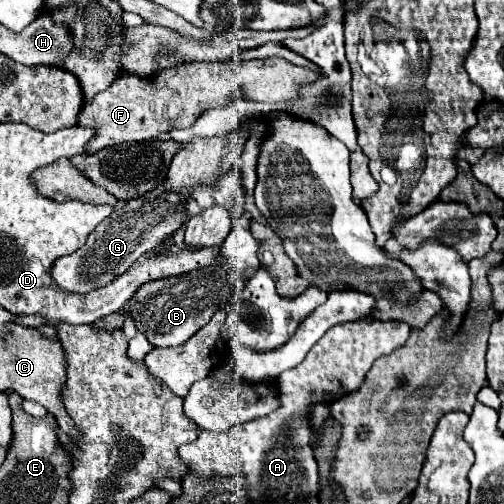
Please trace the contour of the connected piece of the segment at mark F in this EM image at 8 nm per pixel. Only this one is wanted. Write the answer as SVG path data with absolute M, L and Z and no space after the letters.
M267 57L267 59L253 59L253 61L223 61L223 63L185 63L177 69L171 69L165 73L165 77L151 77L149 81L139 77L117 77L109 89L97 93L91 101L85 103L77 117L77 125L95 129L95 135L85 145L85 153L95 153L107 145L119 145L119 143L131 143L131 141L147 141L155 139L161 133L167 133L171 129L187 129L191 127L207 109L223 107L229 99L235 99L235 93L241 89L245 91L247 99L251 101L265 101L265 103L277 103L277 101L293 101L299 99L299 89L305 85L311 85L319 79L319 73L297 67L281 57Z

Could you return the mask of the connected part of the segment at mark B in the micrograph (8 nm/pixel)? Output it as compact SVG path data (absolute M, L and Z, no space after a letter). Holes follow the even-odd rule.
M235 225L219 249L223 257L219 257L213 265L143 285L131 299L131 305L127 307L137 329L143 331L155 347L183 345L205 323L209 323L213 313L221 307L221 301L229 303L229 299L231 299L229 289L237 289L237 291L243 289L249 275L255 273L255 269L259 267L257 249L259 249L259 243L253 239L249 229ZM233 257L247 257L247 273L239 273L235 269Z

